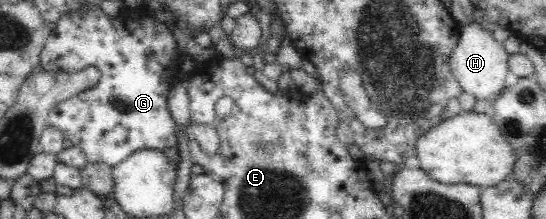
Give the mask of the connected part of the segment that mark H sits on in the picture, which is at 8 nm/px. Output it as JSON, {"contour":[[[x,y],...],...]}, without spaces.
{"contour":[[[476,21],[469,24],[460,24],[459,42],[450,54],[450,68],[457,78],[460,88],[466,94],[471,94],[478,100],[491,100],[491,104],[500,98],[505,90],[508,60],[510,54],[505,51],[503,44],[493,38],[481,23]]]}

